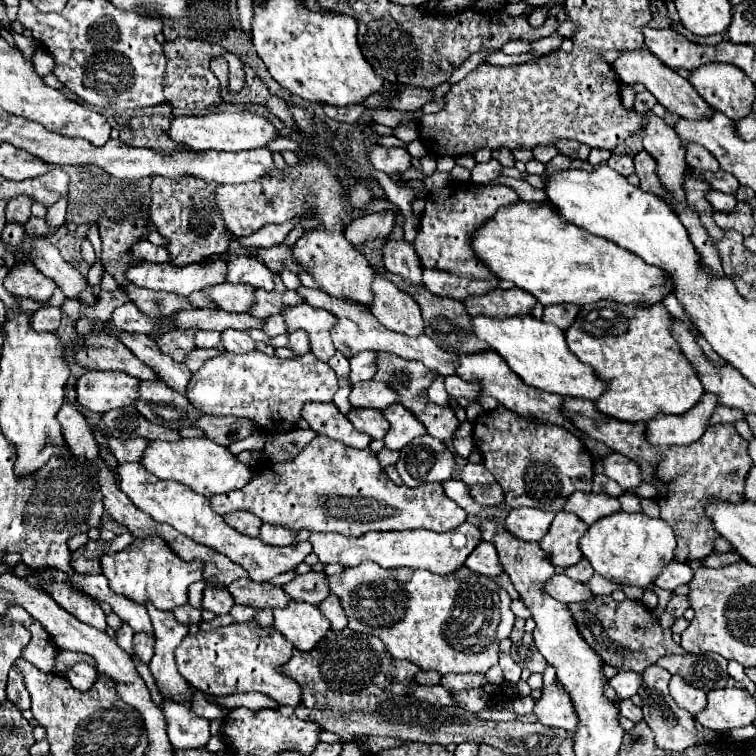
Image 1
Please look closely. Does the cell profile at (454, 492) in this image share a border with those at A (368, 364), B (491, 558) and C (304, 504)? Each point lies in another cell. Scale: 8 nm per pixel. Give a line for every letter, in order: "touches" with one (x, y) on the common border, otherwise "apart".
A: apart
B: apart
C: touches (453, 500)

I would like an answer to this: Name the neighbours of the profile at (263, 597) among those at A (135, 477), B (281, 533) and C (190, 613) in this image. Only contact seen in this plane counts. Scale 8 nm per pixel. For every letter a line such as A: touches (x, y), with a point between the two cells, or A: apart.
A: touches (256, 580)
B: apart
C: apart

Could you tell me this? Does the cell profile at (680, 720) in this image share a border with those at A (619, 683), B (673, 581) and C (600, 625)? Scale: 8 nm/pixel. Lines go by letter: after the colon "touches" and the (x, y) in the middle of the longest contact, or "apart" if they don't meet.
A: touches (641, 683)
B: apart
C: touches (648, 666)

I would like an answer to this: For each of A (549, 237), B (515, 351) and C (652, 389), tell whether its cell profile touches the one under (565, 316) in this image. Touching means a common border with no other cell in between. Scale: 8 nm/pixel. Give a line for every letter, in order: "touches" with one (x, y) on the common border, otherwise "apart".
A: touches (562, 303)
B: touches (553, 325)
C: touches (575, 318)

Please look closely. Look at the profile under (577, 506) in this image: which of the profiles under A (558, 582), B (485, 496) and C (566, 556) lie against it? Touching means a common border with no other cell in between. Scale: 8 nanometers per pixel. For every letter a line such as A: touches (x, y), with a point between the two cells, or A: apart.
A: apart
B: apart
C: touches (577, 516)

